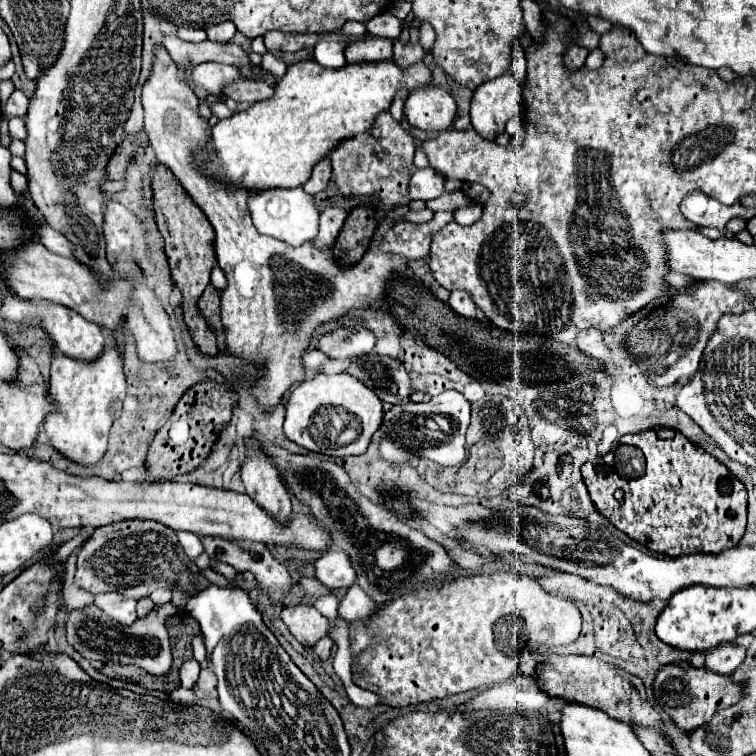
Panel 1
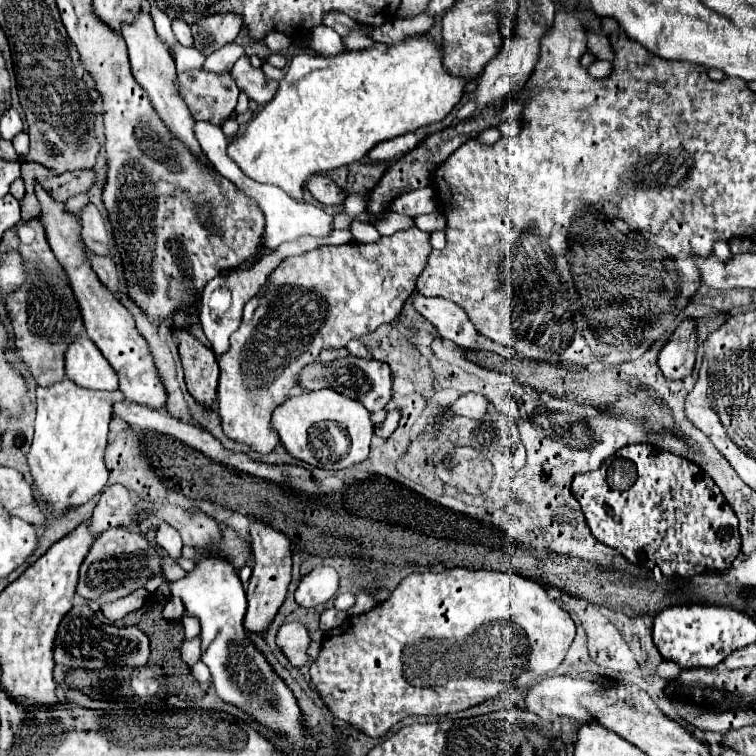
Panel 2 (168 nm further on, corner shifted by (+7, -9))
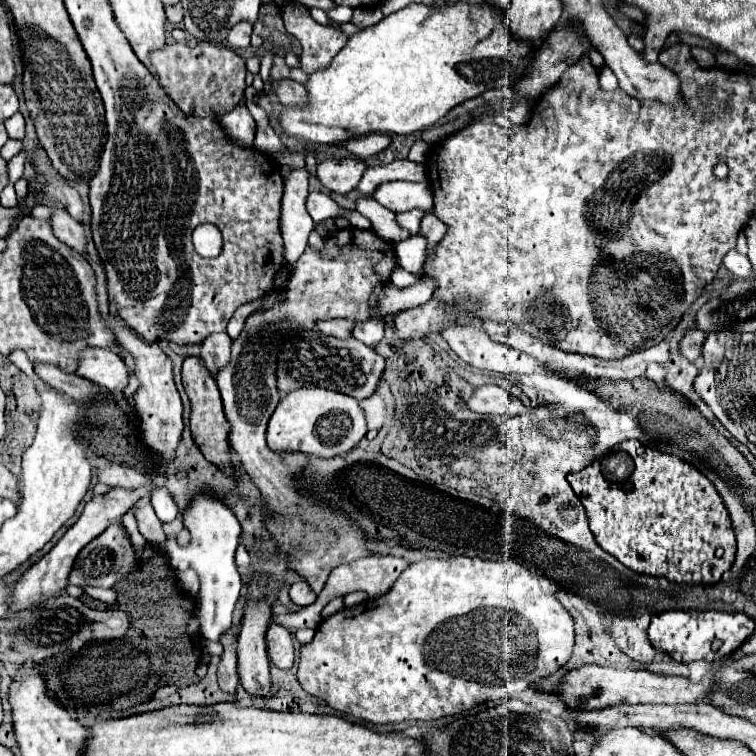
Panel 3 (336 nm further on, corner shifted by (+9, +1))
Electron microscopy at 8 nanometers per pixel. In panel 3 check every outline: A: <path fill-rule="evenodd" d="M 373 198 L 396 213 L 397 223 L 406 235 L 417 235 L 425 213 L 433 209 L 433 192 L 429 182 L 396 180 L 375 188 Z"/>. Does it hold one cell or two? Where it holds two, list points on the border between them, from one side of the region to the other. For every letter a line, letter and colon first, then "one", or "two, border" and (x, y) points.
A: two, border (425, 212), (415, 208), (396, 213)

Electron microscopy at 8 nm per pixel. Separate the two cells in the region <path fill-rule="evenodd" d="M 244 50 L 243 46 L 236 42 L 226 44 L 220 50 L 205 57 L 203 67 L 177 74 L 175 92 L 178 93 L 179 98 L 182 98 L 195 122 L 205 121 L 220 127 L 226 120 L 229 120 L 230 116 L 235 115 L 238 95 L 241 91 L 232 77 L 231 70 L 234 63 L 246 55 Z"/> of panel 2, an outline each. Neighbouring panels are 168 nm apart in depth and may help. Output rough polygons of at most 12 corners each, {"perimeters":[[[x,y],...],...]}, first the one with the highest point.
{"perimeters":[[[232,42],[205,57],[203,68],[214,73],[231,72],[246,55]],[[231,72],[177,74],[195,122],[220,127],[241,91]]]}

